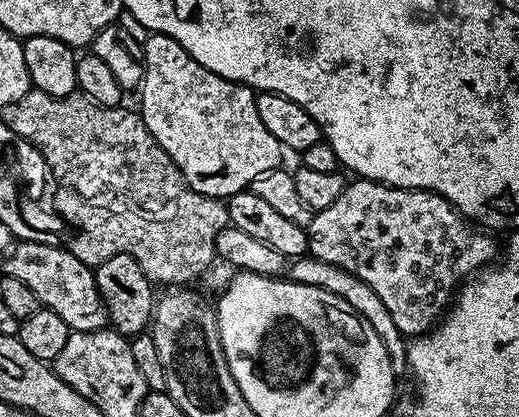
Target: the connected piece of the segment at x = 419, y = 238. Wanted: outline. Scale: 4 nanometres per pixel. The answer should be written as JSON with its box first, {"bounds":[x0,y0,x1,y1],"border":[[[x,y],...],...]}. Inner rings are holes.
{"bounds":[307,179,498,335],"border":[[[356,179],[353,182],[353,185],[352,182],[345,184],[342,195],[338,195],[338,199],[334,199],[334,203],[330,203],[330,207],[326,207],[326,211],[313,213],[312,221],[307,228],[308,253],[326,263],[330,263],[334,267],[350,271],[350,275],[354,275],[366,282],[374,290],[374,295],[378,295],[378,299],[382,299],[386,311],[390,311],[390,319],[394,319],[400,333],[405,335],[427,333],[429,329],[437,324],[438,319],[443,318],[462,282],[473,276],[474,271],[497,260],[498,245],[496,249],[496,241],[492,238],[495,236],[483,228],[473,227],[457,211],[456,206],[451,205],[447,199],[437,193],[427,193],[425,189],[395,189],[393,185],[382,185],[378,181],[365,181],[363,179]]]}

